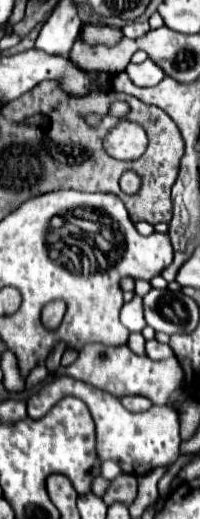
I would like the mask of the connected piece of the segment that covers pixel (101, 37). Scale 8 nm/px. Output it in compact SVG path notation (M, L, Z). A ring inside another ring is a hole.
M82 27L80 39L84 39L88 45L116 45L122 39L122 31L110 29L110 27Z

